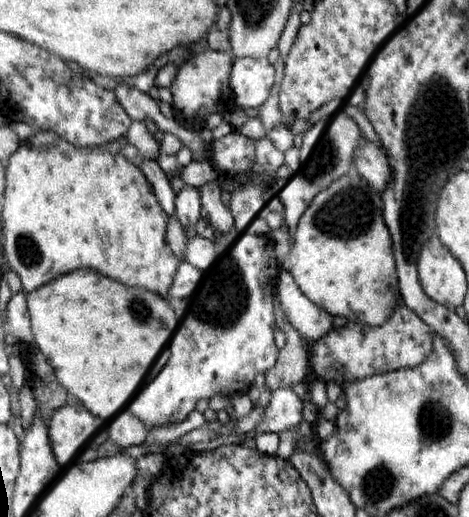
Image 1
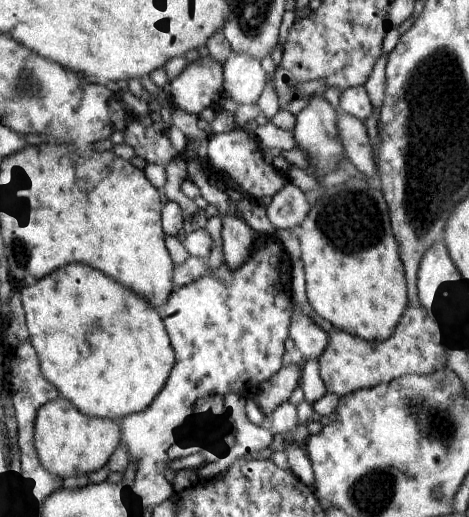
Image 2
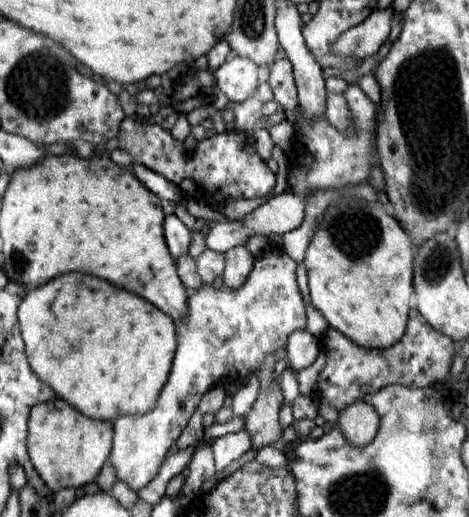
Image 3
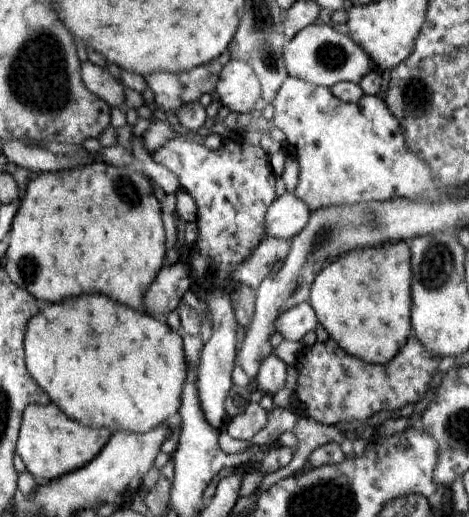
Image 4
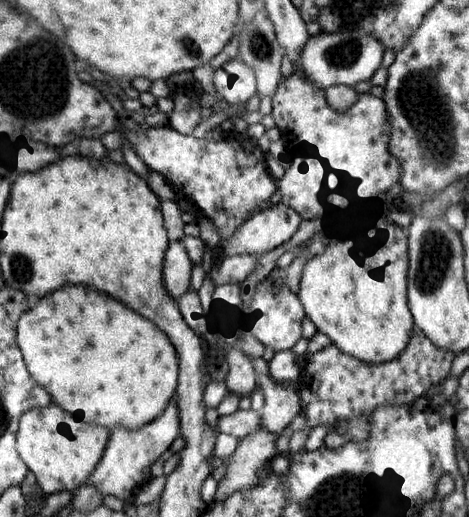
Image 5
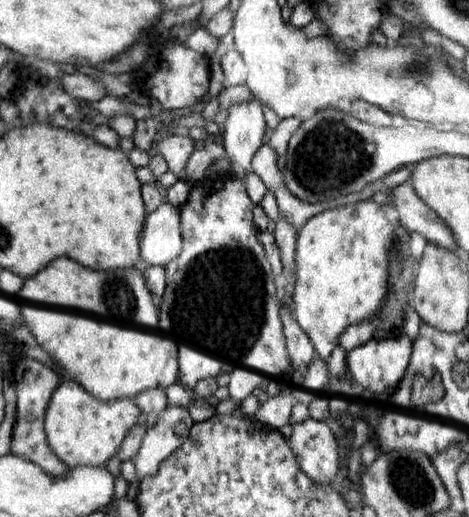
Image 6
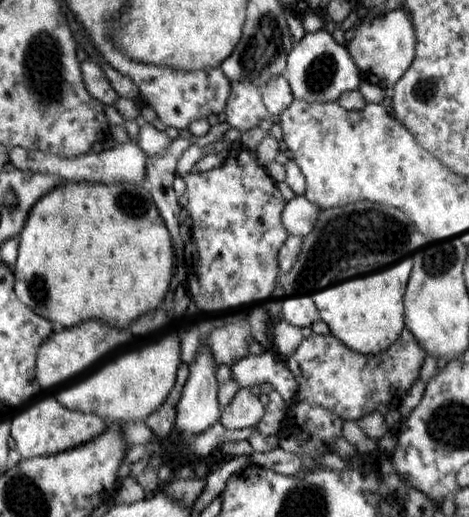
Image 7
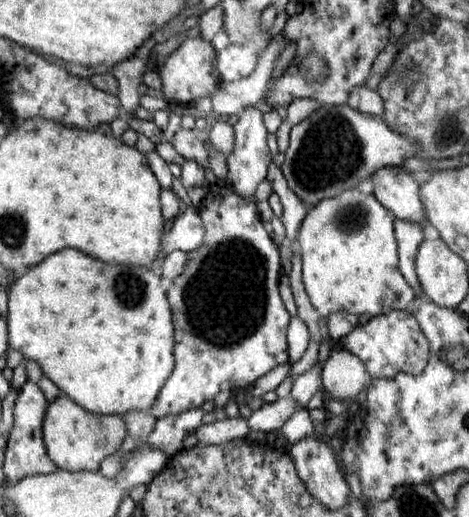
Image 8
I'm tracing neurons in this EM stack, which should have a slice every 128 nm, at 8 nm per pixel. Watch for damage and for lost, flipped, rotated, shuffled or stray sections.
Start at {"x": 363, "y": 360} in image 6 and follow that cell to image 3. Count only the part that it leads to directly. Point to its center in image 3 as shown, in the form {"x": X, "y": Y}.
{"x": 426, "y": 357}

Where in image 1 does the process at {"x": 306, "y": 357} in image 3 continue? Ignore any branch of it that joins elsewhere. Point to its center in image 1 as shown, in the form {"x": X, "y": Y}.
{"x": 313, "y": 324}

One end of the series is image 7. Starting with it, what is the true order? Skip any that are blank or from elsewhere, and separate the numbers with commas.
7, 4, 5, 3, 2, 1, 8, 6

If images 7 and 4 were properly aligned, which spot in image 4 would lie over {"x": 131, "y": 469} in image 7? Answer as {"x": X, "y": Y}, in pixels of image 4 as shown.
{"x": 138, "y": 484}

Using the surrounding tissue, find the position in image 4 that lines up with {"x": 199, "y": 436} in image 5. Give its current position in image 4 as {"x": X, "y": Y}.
{"x": 202, "y": 433}

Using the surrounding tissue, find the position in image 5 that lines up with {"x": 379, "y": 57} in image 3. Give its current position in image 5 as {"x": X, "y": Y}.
{"x": 386, "y": 59}

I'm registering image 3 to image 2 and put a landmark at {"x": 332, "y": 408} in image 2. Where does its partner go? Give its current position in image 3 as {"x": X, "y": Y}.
{"x": 333, "y": 406}

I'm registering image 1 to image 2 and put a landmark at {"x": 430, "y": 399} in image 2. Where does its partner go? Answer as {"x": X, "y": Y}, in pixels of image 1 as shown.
{"x": 426, "y": 393}

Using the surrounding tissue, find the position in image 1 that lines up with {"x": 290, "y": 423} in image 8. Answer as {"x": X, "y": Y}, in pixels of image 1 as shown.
{"x": 287, "y": 423}

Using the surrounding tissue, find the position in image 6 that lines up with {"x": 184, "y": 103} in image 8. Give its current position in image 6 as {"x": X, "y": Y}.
{"x": 183, "y": 113}

